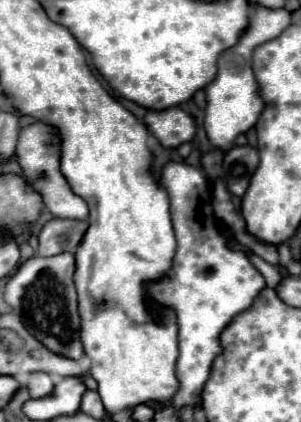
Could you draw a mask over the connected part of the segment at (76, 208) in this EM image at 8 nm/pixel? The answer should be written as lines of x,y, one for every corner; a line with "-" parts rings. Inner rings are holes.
33,122
29,126
25,126
19,132
19,142
17,142
17,156
19,156
19,164
23,168
25,178
29,178
33,182
33,186
37,188
37,192
43,196
45,208
57,216
57,218
75,218
75,220
87,220
89,218
89,206
85,204
85,200
77,194
73,194
73,190
69,188
65,176
59,170
59,162
61,162
61,134
55,126
49,126
45,122

